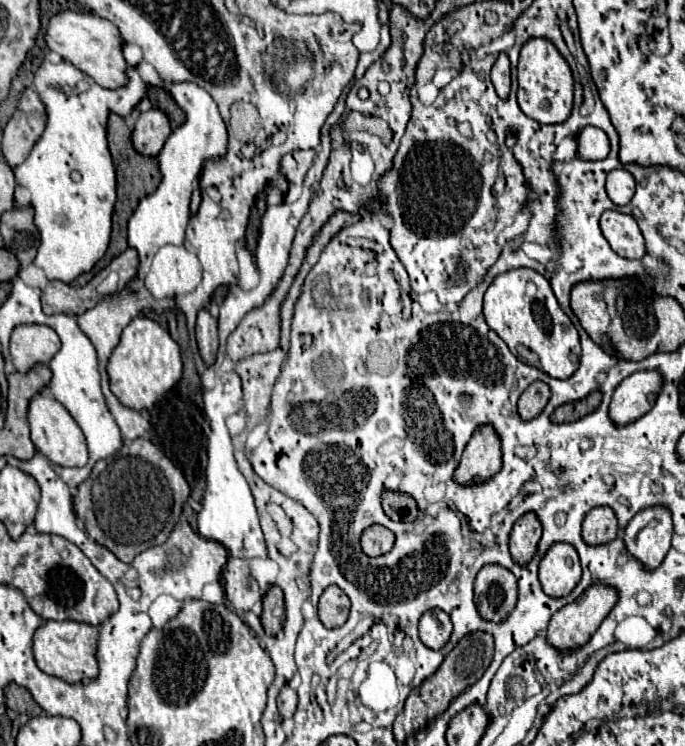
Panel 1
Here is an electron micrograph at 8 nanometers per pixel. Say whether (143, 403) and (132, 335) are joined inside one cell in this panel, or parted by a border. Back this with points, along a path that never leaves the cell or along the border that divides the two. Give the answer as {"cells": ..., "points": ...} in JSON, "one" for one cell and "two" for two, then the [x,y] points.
{"cells":"one","points":[[131,368]]}

